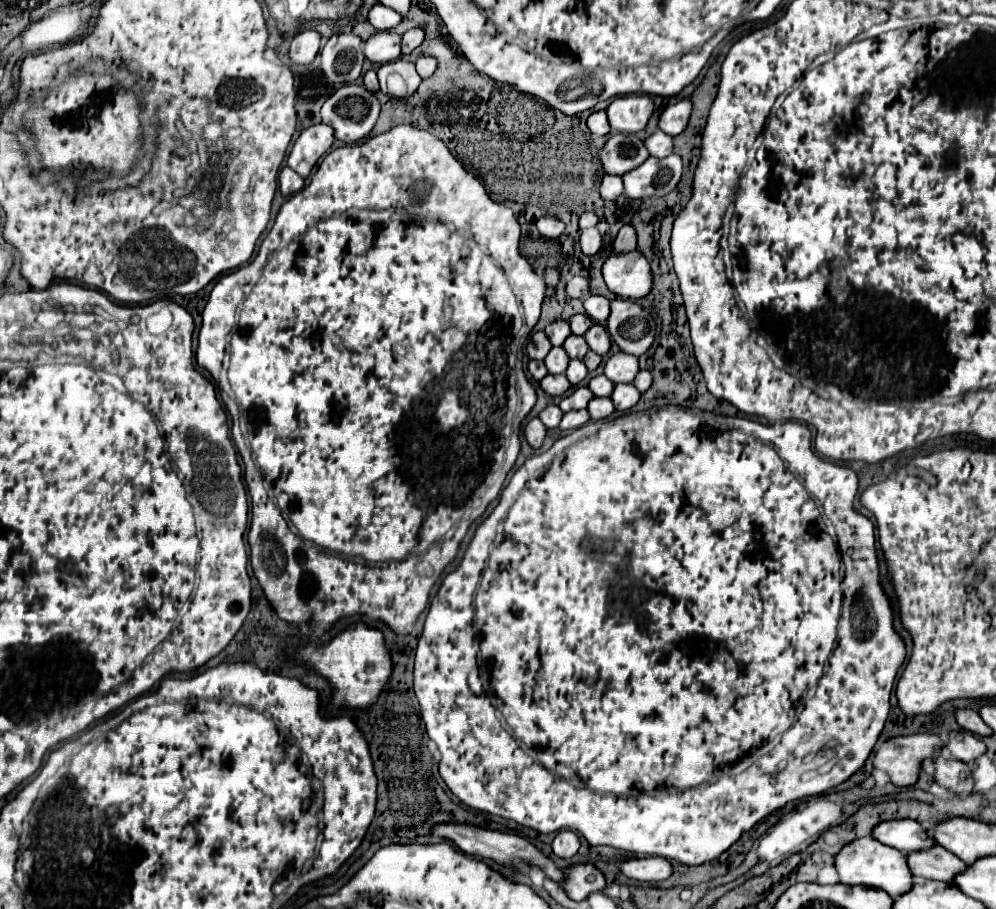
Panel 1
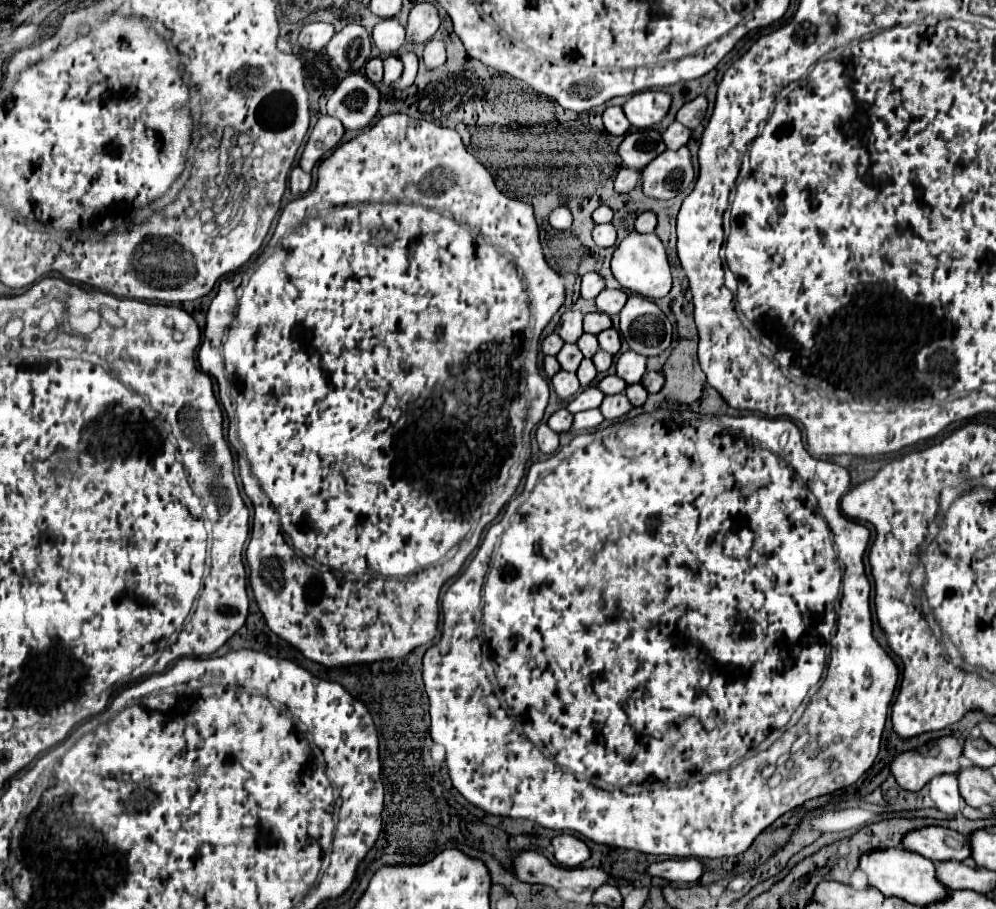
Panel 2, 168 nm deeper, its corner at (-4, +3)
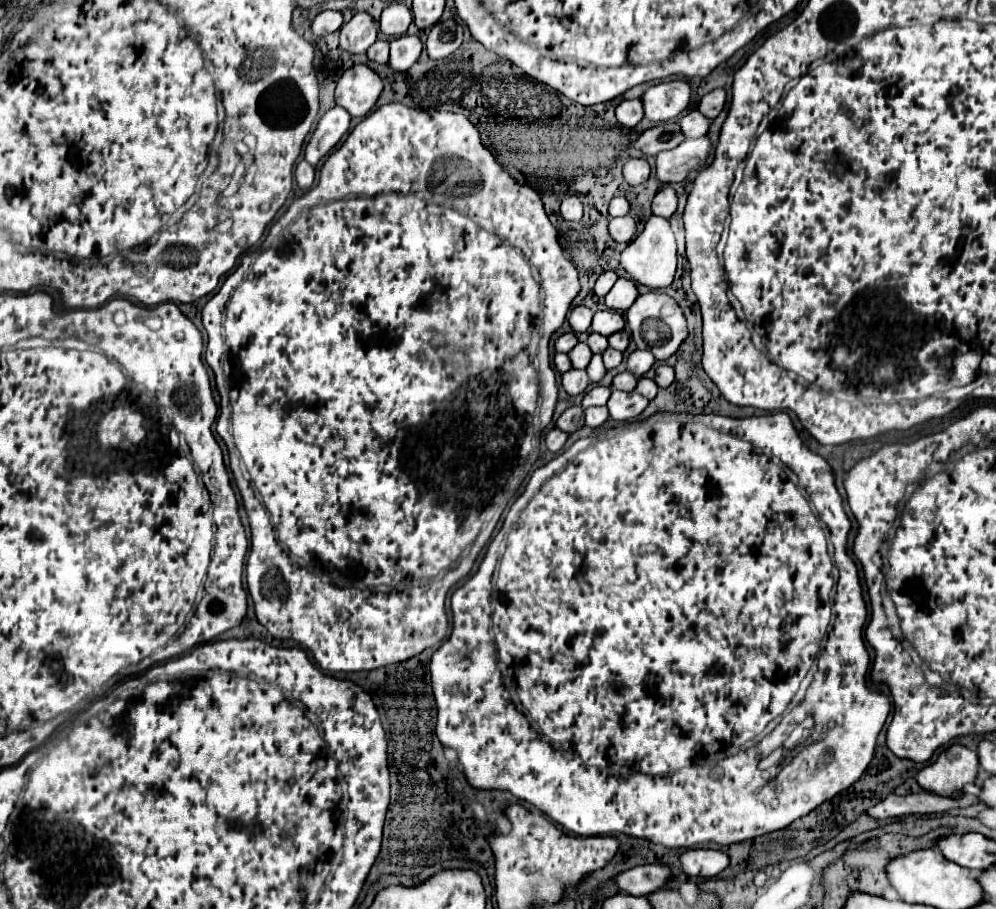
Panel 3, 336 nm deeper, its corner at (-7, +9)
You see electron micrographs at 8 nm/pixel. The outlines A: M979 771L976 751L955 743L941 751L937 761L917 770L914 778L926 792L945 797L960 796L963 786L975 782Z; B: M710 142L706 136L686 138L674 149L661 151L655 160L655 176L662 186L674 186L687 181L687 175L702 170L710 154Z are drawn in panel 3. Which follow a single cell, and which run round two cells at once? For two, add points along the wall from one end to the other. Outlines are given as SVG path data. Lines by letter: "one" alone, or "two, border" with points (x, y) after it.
A: one
B: one

